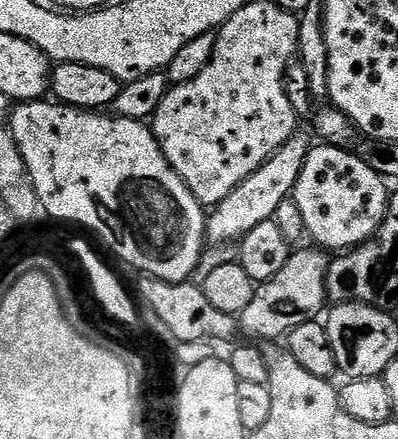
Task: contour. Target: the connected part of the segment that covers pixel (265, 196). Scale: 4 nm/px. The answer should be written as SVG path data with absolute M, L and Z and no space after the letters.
M295 133L261 168L252 172L248 180L244 180L222 203L213 207L206 220L207 243L237 243L248 232L252 232L256 224L264 224L273 219L276 208L280 208L280 204L284 204L284 200L293 195L296 180L300 180L300 172L304 168L304 160L312 149L309 136L302 133Z

